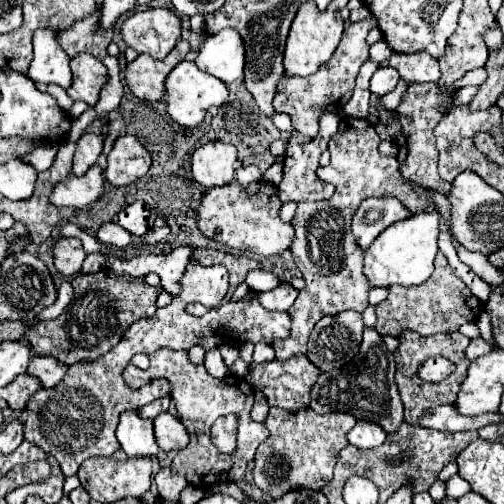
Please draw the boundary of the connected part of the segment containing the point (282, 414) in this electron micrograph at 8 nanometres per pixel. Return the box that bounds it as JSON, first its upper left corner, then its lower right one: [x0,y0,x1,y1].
[254,408,356,498]

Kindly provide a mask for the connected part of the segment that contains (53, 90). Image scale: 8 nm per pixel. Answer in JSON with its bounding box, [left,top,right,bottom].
[36,84,72,112]

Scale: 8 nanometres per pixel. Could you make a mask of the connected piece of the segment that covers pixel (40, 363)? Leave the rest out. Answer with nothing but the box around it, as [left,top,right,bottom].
[28,356,68,388]

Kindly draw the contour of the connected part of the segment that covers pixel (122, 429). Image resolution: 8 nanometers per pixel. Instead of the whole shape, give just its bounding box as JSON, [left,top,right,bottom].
[116,410,160,458]

